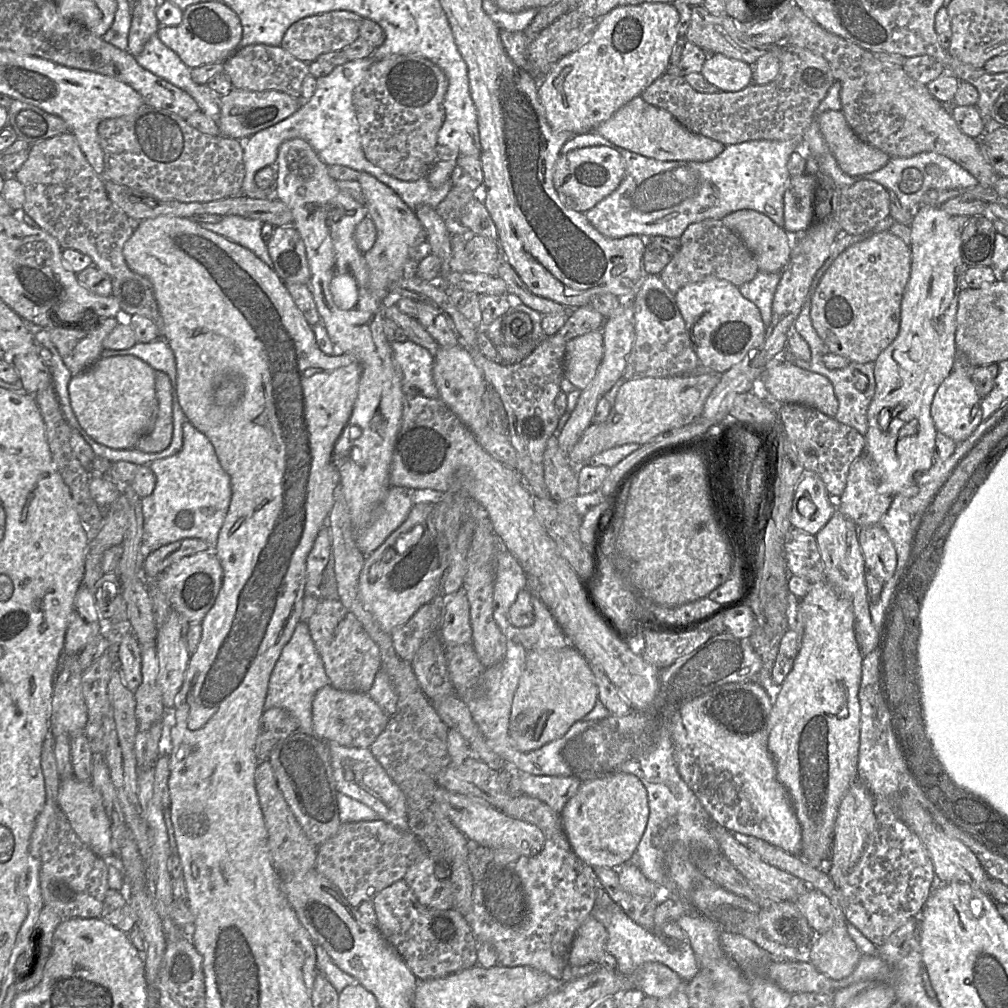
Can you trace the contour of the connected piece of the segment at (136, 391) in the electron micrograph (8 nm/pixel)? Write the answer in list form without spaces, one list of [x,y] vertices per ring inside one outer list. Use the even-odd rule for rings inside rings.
[[[122,355],[122,356],[111,356],[111,357],[100,357],[93,364],[83,370],[77,375],[73,375],[68,384],[68,392],[70,404],[75,413],[75,416],[80,426],[85,432],[97,443],[109,447],[111,449],[131,449],[135,446],[136,442],[144,435],[148,434],[155,424],[157,417],[157,400],[155,393],[155,371],[147,363],[133,355]]]

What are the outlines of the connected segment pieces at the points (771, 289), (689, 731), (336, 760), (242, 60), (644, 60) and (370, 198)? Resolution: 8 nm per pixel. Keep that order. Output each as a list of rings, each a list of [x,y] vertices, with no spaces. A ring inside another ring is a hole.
[[[759,270],[751,281],[738,287],[742,296],[759,309],[765,328],[771,323],[772,303],[780,279],[780,272],[769,273]]]
[[[756,619],[756,629],[749,638],[761,657],[761,669],[756,681],[727,683],[684,704],[673,717],[673,755],[682,779],[691,788],[718,823],[736,836],[760,838],[792,855],[801,851],[801,826],[785,787],[777,778],[774,759],[768,749],[770,719],[773,704],[765,689],[772,683],[772,668],[784,635],[765,635],[764,623]]]
[[[327,742],[336,789],[373,809],[379,818],[395,828],[407,831],[407,806],[404,793],[376,760],[369,748],[347,747]]]
[[[254,44],[238,48],[223,62],[223,72],[236,89],[248,91],[277,90],[301,99],[302,83],[309,75],[309,63],[297,59],[279,46]]]
[[[672,3],[620,6],[602,17],[589,43],[562,57],[539,82],[538,97],[550,127],[574,135],[594,131],[621,107],[640,96],[670,66],[670,56],[679,39],[678,23],[679,13]]]
[[[367,172],[359,173],[358,182],[364,195],[364,205],[369,216],[375,224],[377,237],[370,250],[364,253],[369,270],[370,291],[379,302],[389,294],[390,285],[404,275],[404,266],[409,259],[422,259],[427,252],[427,233],[415,212],[387,185]]]

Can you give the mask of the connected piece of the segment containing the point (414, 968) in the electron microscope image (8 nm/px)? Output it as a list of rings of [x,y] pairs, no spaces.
[[[403,879],[381,890],[372,903],[379,932],[394,947],[418,982],[442,978],[477,965],[477,940],[457,910],[423,906]]]

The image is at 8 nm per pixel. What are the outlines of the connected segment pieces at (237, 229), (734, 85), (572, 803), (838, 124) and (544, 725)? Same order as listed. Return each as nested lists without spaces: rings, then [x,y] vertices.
[[[238,215],[222,216],[221,221],[218,223],[200,223],[203,228],[222,235],[251,250],[257,257],[274,270],[267,243],[261,237],[263,224],[264,222],[261,220]]]
[[[723,54],[709,55],[701,74],[724,92],[737,92],[753,83],[753,65]]]
[[[629,773],[581,782],[560,815],[564,832],[580,860],[593,868],[618,868],[629,862],[645,831],[649,818],[647,791],[640,779]]]
[[[841,110],[822,113],[819,126],[839,167],[850,176],[875,172],[890,159],[885,152],[863,142],[851,129]]]
[[[573,646],[529,650],[511,707],[509,737],[512,746],[517,750],[529,752],[561,738],[575,722],[582,720],[594,708],[597,699],[598,688],[590,665]]]

